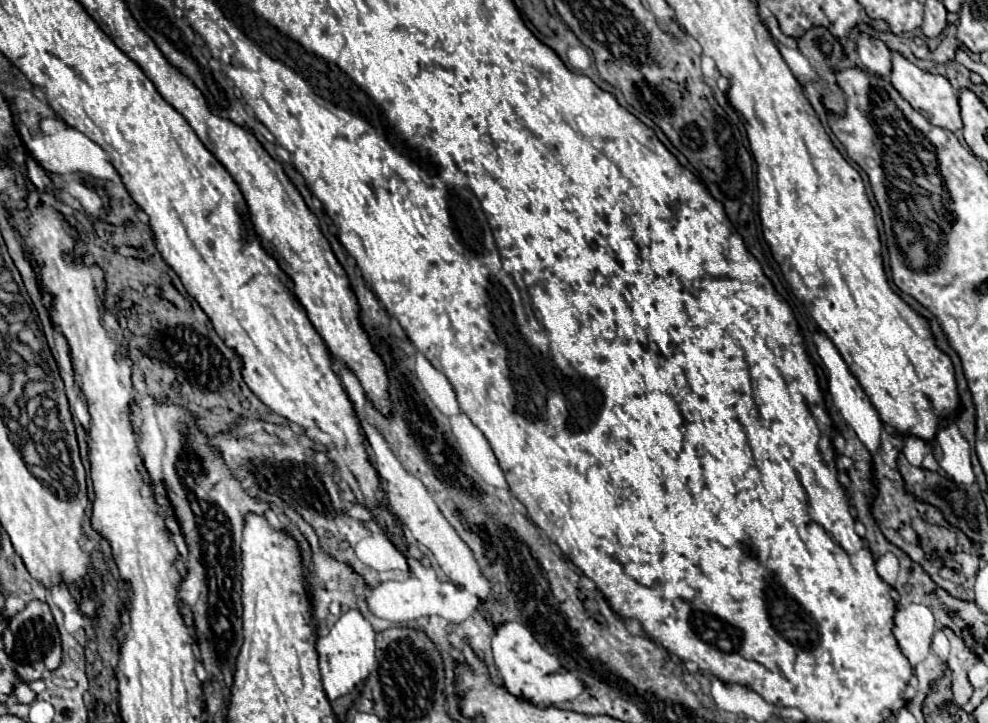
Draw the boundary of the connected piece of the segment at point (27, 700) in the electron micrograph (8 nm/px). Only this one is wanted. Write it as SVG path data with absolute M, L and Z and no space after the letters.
M19 680L19 682L15 684L13 696L17 696L17 700L23 702L23 704L31 704L31 702L37 698L37 694L35 694L35 692L29 688L29 684L23 682L23 680Z

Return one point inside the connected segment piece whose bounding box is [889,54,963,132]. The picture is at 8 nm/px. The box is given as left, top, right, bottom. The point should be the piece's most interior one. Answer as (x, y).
(932, 95)

